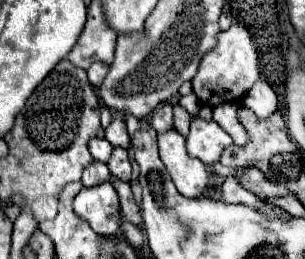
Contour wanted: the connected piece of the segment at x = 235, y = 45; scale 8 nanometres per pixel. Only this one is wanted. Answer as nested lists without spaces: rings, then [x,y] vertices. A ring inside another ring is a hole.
[[[232,25],[228,31],[218,33],[218,43],[212,51],[208,51],[198,67],[198,73],[192,79],[192,89],[198,95],[200,103],[208,107],[216,107],[220,103],[238,101],[260,77],[258,71],[258,55],[256,47],[242,25]]]

